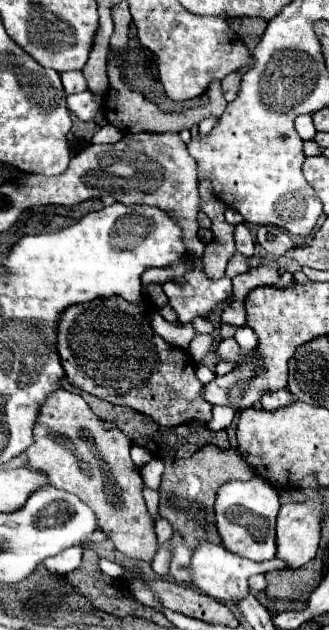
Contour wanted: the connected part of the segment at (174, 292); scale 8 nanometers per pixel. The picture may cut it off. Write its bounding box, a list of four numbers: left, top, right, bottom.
[163,261,232,325]

